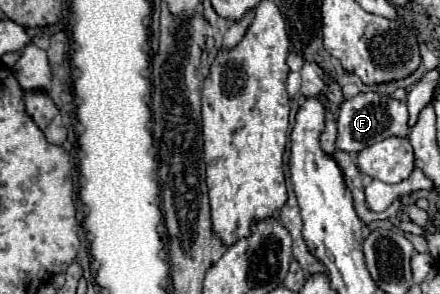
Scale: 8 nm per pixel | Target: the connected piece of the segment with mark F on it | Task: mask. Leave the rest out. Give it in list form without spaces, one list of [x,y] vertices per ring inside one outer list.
[[[358,93],[352,99],[346,99],[338,111],[338,149],[346,153],[358,153],[368,145],[374,145],[388,137],[406,137],[408,129],[408,111],[406,103],[392,99],[384,93]]]

